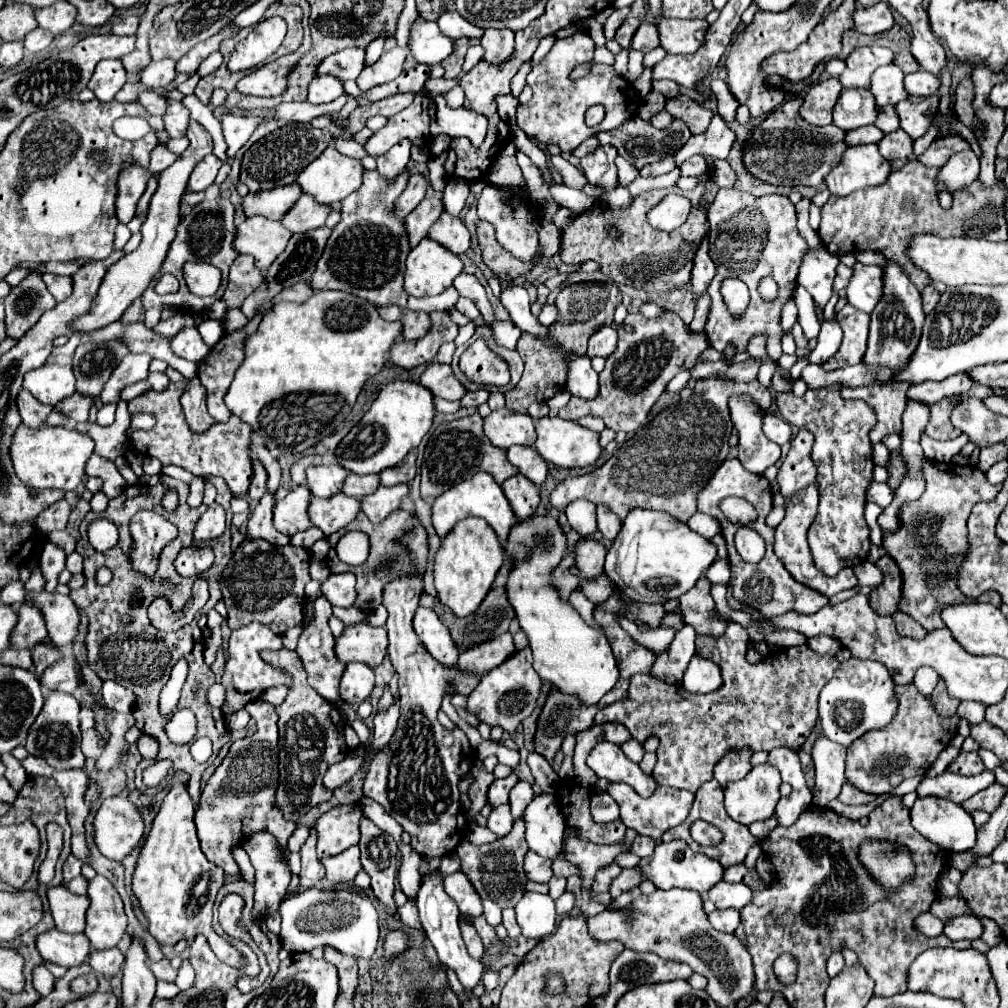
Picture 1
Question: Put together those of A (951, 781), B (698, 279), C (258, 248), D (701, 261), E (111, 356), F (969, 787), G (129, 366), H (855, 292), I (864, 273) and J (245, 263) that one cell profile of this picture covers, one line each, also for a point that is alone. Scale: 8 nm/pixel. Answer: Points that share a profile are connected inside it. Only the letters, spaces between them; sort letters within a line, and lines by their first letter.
A F
B D
C
E
G
H I
J

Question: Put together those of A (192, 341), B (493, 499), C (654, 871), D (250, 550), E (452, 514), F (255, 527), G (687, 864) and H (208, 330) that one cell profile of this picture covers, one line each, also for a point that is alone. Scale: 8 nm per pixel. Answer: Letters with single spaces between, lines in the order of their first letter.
A
B E
C G
D
F
H

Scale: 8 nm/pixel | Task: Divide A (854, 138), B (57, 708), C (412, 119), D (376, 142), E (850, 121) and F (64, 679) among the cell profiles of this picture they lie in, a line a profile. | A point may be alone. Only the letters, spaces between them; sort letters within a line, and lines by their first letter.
A
B
C D
E
F

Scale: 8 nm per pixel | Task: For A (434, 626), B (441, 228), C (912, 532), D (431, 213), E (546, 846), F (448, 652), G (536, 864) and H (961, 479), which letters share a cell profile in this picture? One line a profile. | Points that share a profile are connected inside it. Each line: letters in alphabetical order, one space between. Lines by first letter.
A F
B
C H
D
E
G

